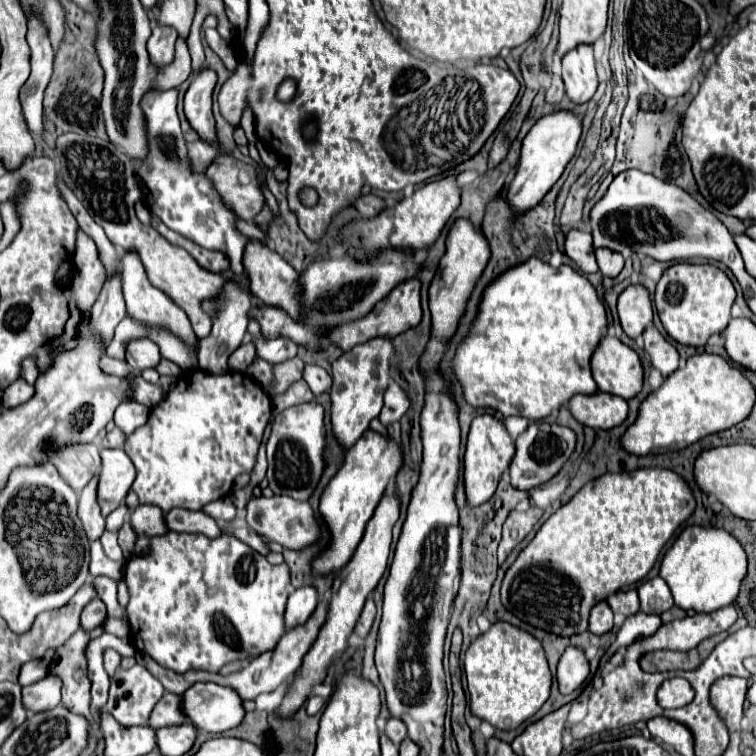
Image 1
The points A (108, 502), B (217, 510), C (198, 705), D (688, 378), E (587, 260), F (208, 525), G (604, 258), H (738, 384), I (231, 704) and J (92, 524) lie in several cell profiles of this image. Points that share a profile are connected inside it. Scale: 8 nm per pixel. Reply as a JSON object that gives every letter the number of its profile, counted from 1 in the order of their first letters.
{"A":1,"B":2,"C":3,"D":4,"E":5,"F":6,"G":7,"H":4,"I":3,"J":8}

